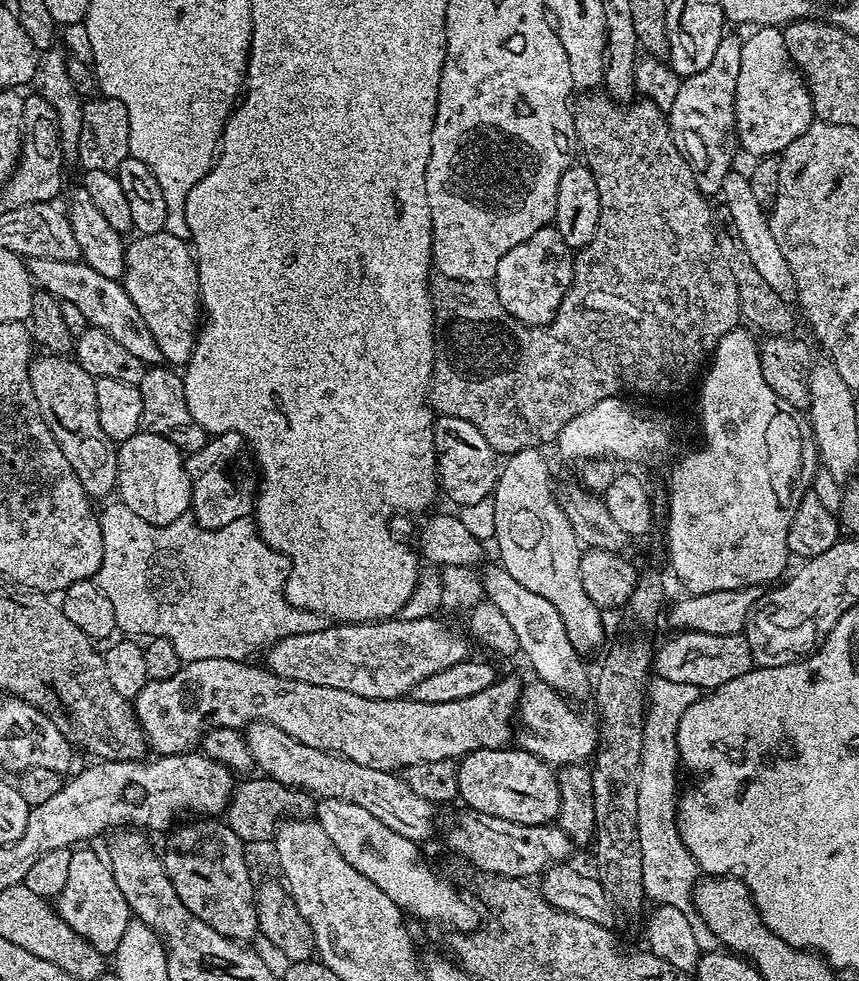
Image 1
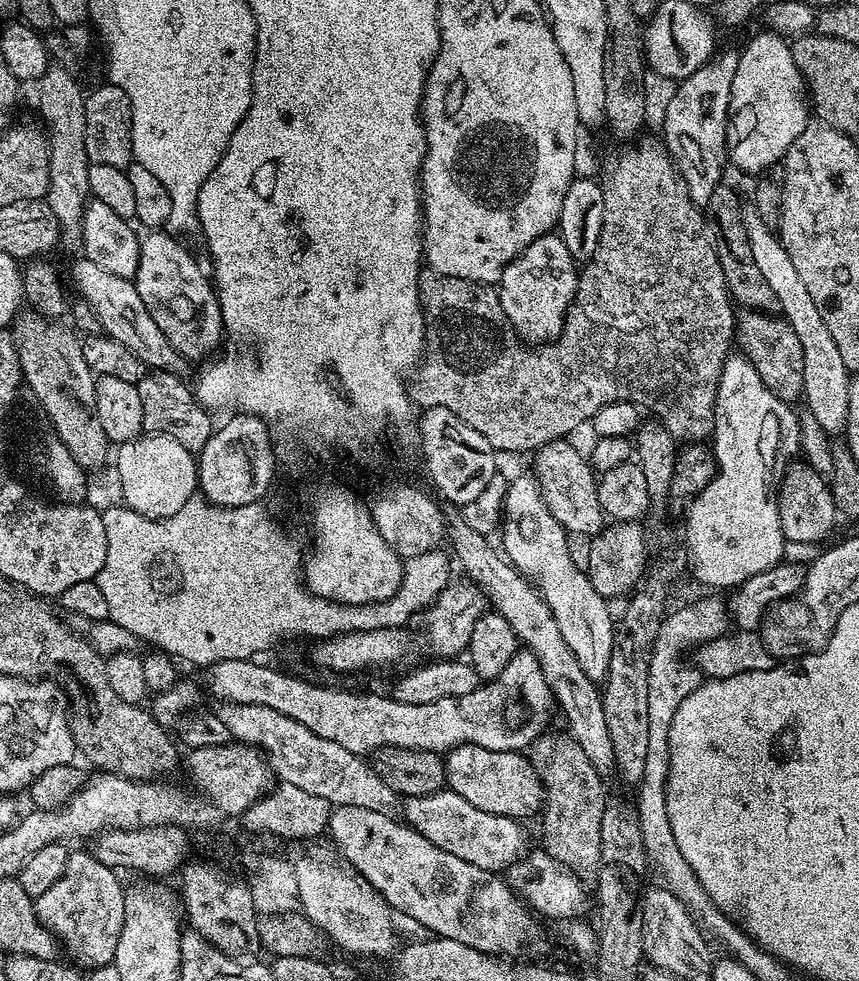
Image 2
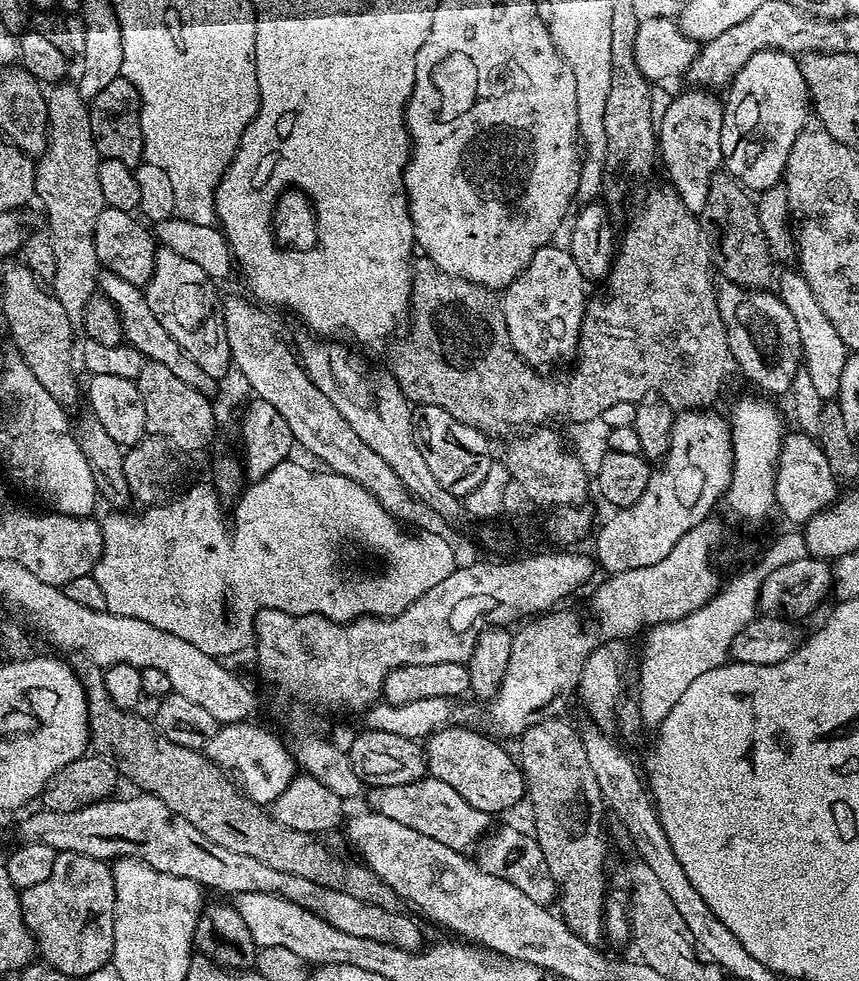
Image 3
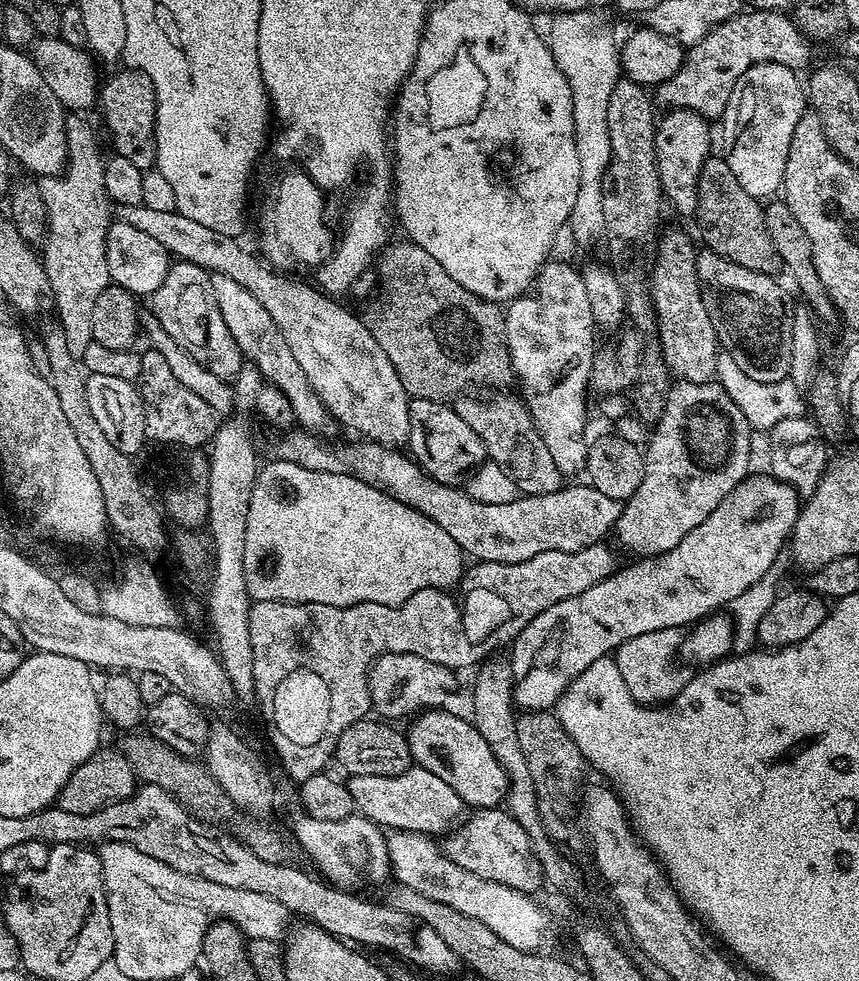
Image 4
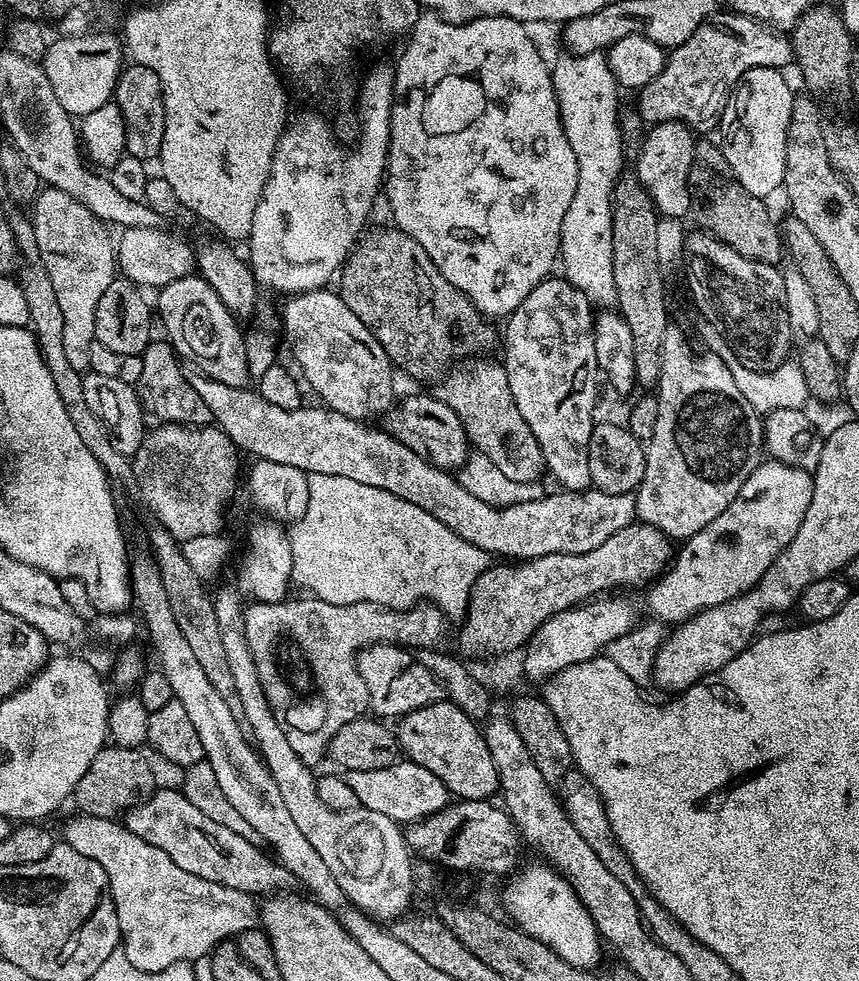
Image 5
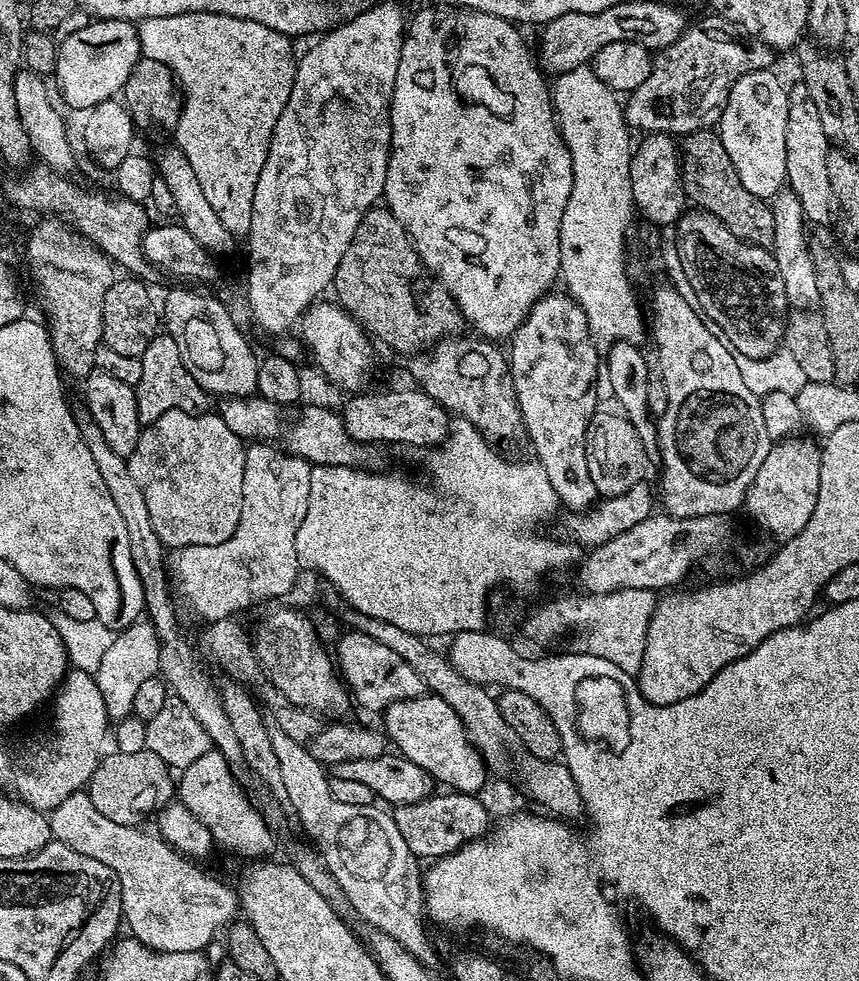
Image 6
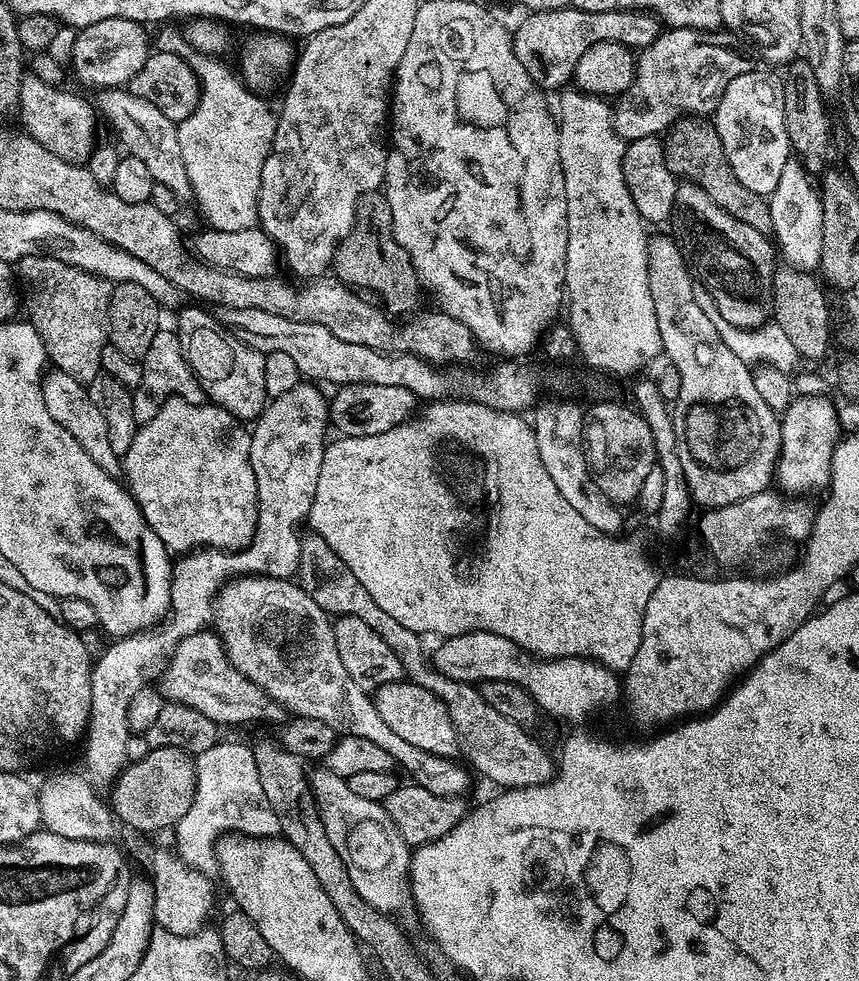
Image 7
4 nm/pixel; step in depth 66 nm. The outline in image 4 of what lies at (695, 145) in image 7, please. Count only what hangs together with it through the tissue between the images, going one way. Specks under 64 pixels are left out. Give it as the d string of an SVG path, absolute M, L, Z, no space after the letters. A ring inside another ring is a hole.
M716 154L709 155L702 166L702 174L698 174L695 219L700 220L701 226L705 228L707 247L722 258L767 276L776 276L781 271L778 250L774 250L774 242L770 242L770 234L764 225L764 204L757 197L746 194L738 178L734 178L734 170L730 170L727 159L720 157L719 160Z

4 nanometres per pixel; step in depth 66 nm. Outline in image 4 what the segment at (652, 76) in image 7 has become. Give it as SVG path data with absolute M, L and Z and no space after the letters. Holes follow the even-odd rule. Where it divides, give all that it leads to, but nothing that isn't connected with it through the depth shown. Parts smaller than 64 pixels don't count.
M741 10L731 20L722 22L702 42L691 45L685 51L682 66L678 66L678 72L666 83L659 85L654 92L654 100L657 105L665 104L665 109L685 108L705 118L723 117L726 106L730 102L730 94L736 83L755 64L774 62L793 70L800 70L803 64L811 65L813 41L803 36L798 30L795 19L784 12L771 12L770 10Z

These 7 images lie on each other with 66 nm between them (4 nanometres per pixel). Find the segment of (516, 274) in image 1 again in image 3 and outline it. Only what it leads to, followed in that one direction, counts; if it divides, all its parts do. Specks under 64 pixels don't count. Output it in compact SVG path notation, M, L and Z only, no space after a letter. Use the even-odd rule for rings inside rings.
M550 243L536 251L526 270L522 270L522 274L503 289L500 302L514 350L533 366L556 364L571 356L573 359L580 346L580 331L586 311L586 281L567 247L556 247L555 243Z

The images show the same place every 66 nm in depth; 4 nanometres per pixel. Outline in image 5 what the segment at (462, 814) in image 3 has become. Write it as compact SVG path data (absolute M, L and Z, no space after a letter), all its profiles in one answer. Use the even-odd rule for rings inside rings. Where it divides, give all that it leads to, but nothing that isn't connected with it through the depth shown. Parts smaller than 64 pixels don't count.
M407 758L397 759L395 764L382 766L380 770L347 770L342 778L346 786L358 794L361 808L384 814L400 826L426 818L450 802L450 793L442 778L438 778L438 774L430 774L426 766L418 766Z

